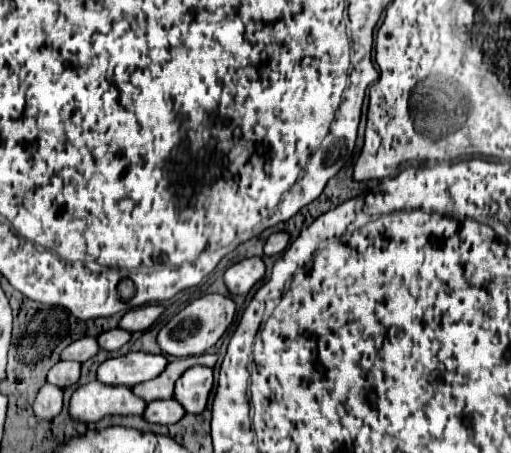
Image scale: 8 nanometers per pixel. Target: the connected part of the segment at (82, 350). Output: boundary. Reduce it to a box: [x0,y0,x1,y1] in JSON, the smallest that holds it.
[61,337,99,363]

